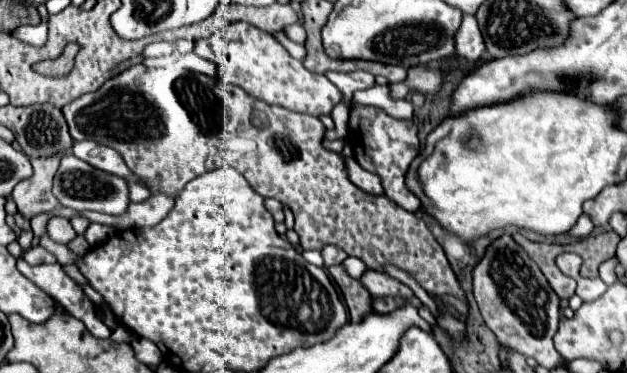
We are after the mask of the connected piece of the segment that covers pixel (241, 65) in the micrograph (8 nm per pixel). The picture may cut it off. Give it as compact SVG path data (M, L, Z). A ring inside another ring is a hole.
M233 22L209 38L197 40L193 52L217 66L219 80L243 88L247 94L267 104L277 104L309 116L321 116L331 114L333 106L343 100L343 92L323 74L309 72L299 60L289 56L273 34L267 34L247 22Z

